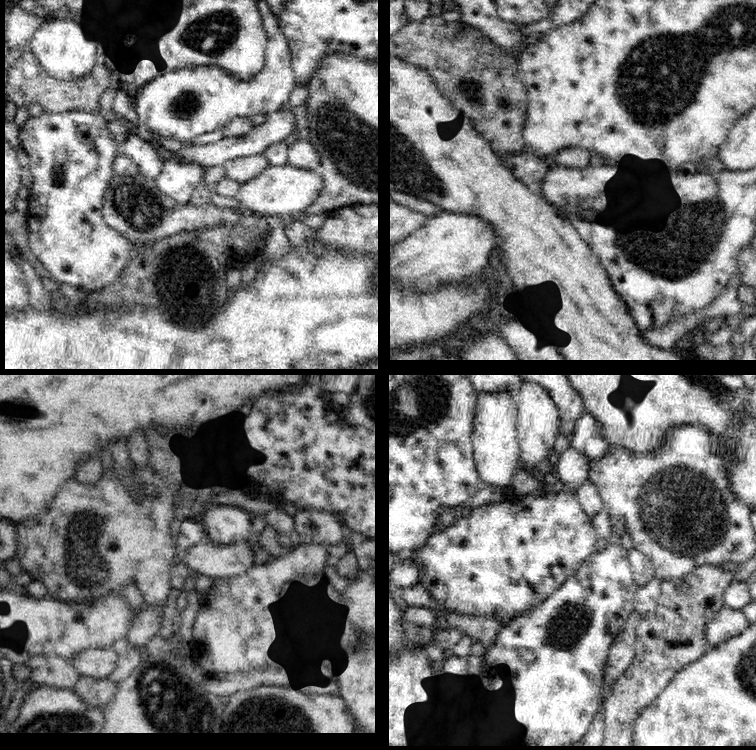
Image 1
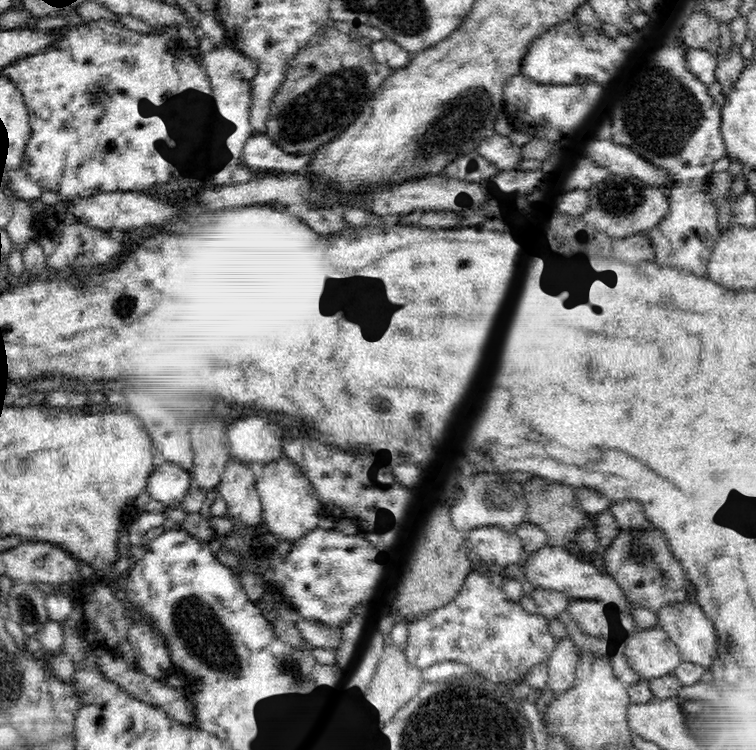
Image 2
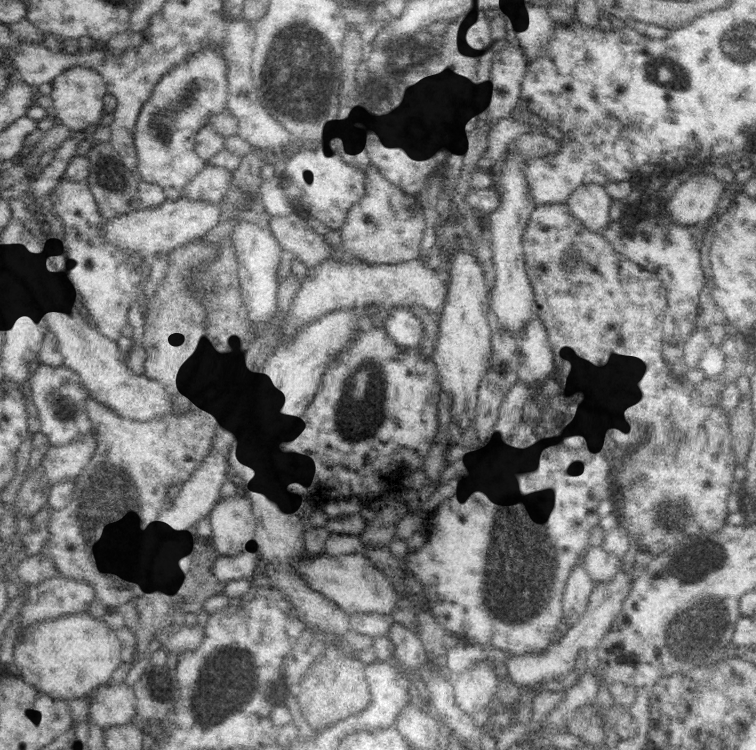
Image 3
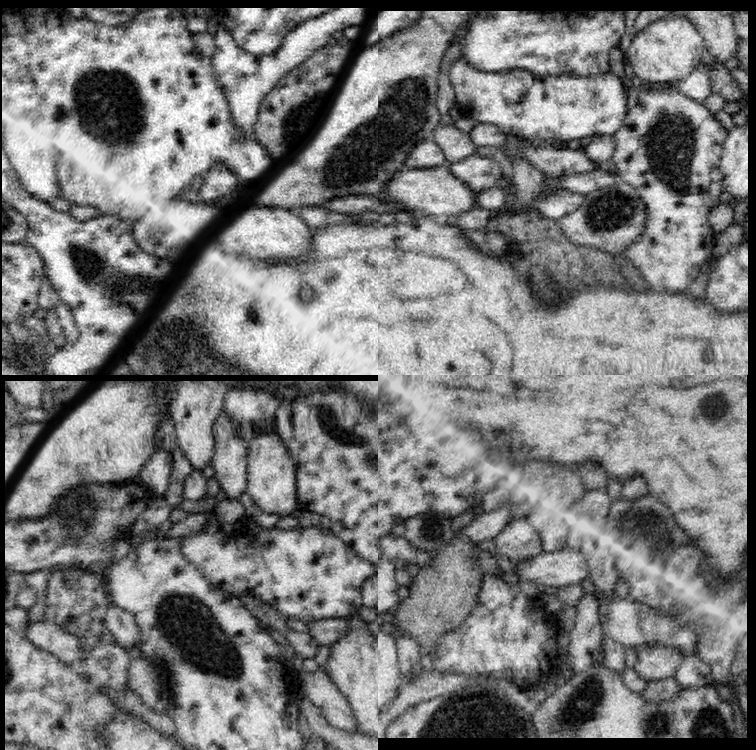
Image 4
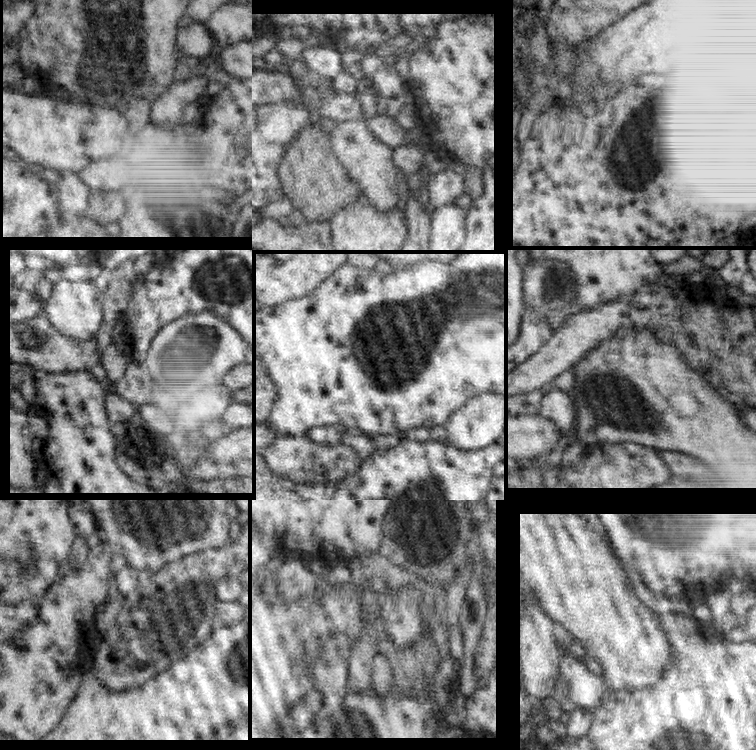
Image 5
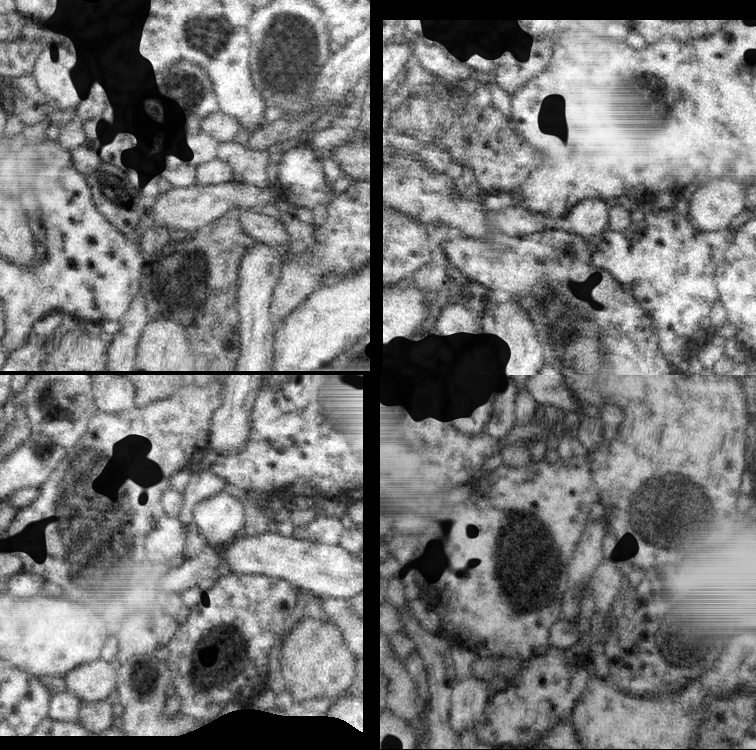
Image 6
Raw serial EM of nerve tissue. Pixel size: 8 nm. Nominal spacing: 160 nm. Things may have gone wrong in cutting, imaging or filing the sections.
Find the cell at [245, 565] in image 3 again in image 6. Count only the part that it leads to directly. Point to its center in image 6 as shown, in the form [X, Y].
[179, 580]

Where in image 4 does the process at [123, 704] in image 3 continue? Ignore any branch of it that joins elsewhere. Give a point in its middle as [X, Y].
[660, 662]

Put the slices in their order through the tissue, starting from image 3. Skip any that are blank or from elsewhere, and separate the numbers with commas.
3, 6, 5, 1, 4, 2

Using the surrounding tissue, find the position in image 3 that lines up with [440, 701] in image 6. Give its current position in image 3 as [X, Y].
[439, 702]

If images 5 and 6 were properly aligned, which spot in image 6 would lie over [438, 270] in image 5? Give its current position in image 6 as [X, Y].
[692, 36]

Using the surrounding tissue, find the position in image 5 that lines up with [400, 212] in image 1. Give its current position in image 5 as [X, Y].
[644, 466]

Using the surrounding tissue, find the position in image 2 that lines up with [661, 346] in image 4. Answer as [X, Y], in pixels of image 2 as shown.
[664, 334]

